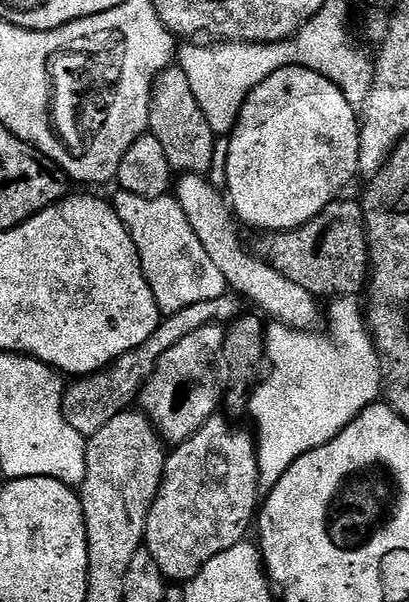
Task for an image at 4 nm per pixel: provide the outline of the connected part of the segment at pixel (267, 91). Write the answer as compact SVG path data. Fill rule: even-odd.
M288 64L275 70L247 98L237 124L228 137L230 153L224 169L227 199L242 225L262 228L265 234L292 232L315 218L331 201L342 195L341 187L348 176L358 175L361 126L358 109L323 74Z

